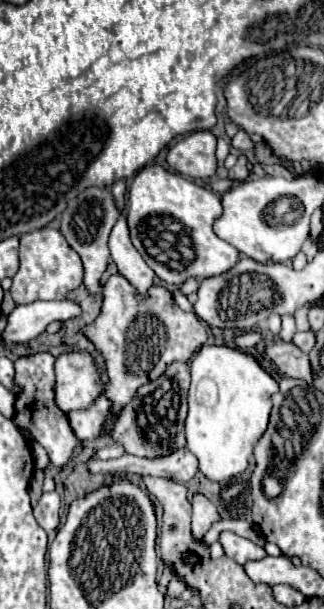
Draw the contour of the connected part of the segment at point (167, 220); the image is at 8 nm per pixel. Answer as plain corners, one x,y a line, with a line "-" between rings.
147,165
135,175
133,185
129,189
127,225
129,225
129,233
131,233
131,243
165,285
179,287
191,277
195,277
197,281
203,281
207,277
221,275
221,273
233,269
239,261
239,251
233,245
229,245
227,241
219,239
213,231
213,223
221,217
221,211
223,211
221,199
213,191
209,191
177,173
171,173
159,165

